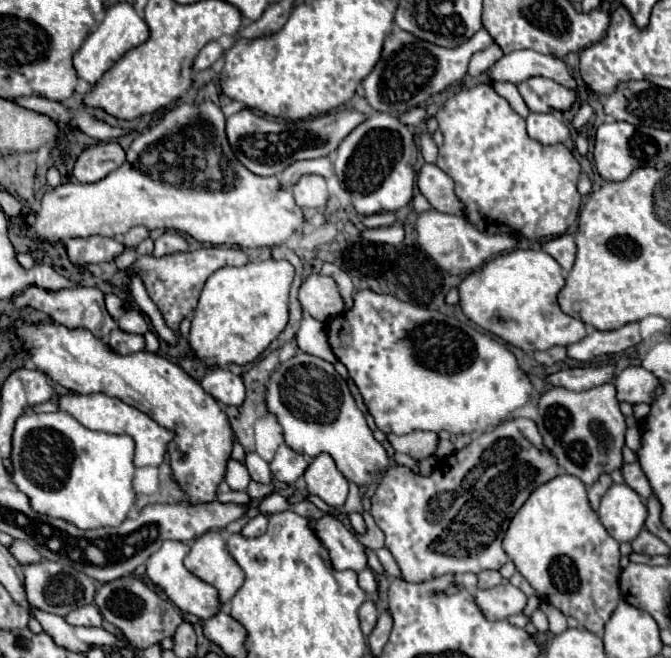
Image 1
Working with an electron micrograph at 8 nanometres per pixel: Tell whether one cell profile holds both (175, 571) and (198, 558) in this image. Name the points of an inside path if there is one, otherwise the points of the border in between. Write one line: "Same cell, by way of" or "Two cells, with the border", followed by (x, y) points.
Two cells, with the border (190, 544), (190, 551), (188, 551), (184, 563), (192, 573), (195, 573), (195, 576), (210, 584)

